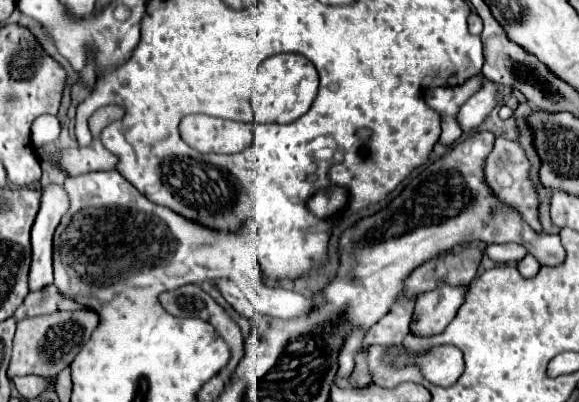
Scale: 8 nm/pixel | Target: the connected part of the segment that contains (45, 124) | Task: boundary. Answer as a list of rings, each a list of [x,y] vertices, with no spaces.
[[[40,115],[32,125],[32,143],[36,149],[44,149],[48,143],[54,143],[60,135],[60,121],[54,115]]]

